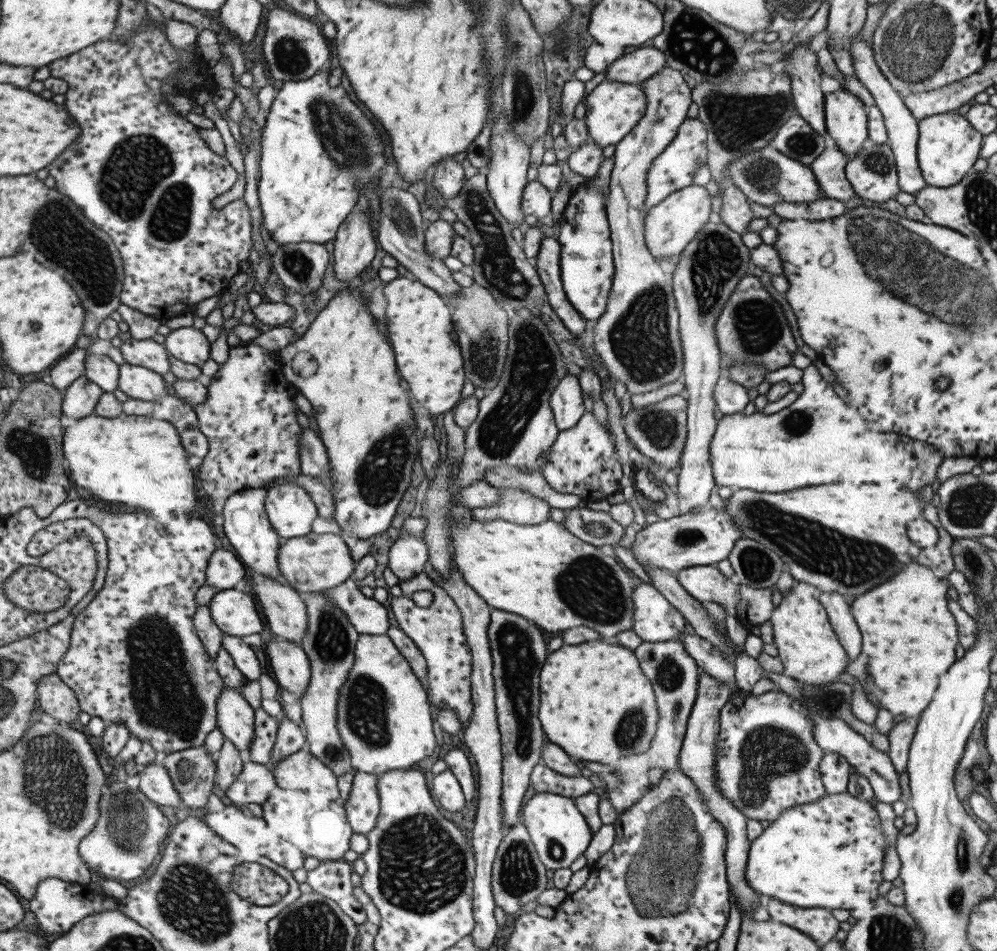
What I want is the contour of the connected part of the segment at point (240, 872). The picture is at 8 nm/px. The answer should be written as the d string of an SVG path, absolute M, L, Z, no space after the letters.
M242 862L232 870L229 888L253 906L271 906L287 894L285 879L270 868Z

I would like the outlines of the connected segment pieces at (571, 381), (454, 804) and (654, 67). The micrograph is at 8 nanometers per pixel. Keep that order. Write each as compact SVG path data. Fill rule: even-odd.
M568 372L553 387L548 402L558 431L575 426L584 414L581 392L578 380Z
M447 768L433 776L431 792L433 792L433 798L449 812L460 811L466 801L457 779Z
M643 47L636 49L631 54L623 53L623 56L607 66L603 72L604 80L614 80L623 84L636 84L647 77L661 72L665 68L665 56L659 49Z

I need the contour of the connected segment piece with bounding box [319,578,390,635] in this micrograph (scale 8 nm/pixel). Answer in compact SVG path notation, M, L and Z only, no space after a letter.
M351 578L319 593L328 596L328 599L344 612L358 635L384 634L390 625L387 621L387 610L383 605L375 599L363 596Z

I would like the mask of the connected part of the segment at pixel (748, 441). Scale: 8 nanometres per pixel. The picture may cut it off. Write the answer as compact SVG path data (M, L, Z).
M815 365L802 370L800 378L803 390L787 408L775 414L755 412L744 416L742 412L725 414L717 420L715 432L709 442L709 467L714 485L731 489L749 489L757 492L789 492L794 488L805 488L831 484L877 484L885 490L906 490L918 492L935 480L937 466L943 460L942 454L933 444L909 438L899 432L879 430L875 422L867 424L855 408L847 406L827 382L819 375Z

